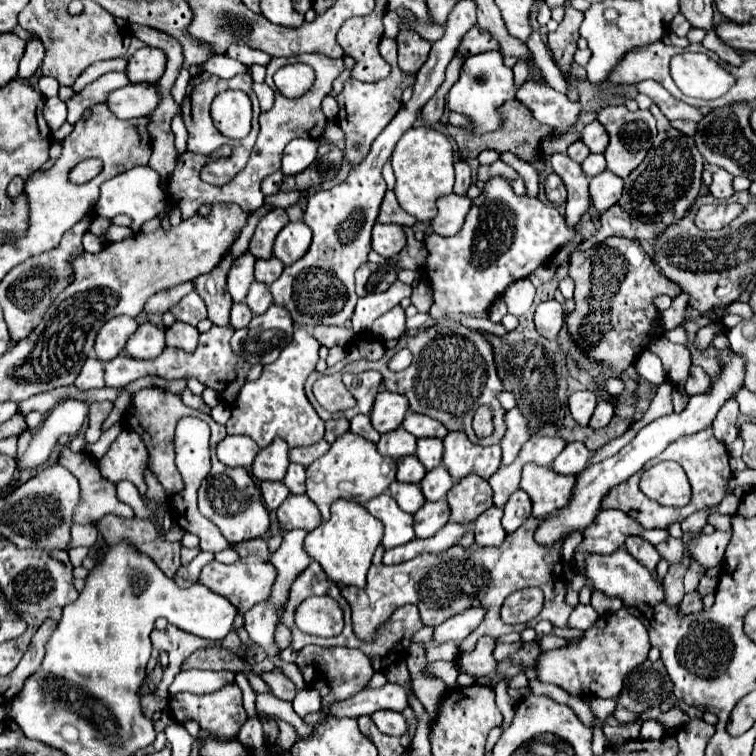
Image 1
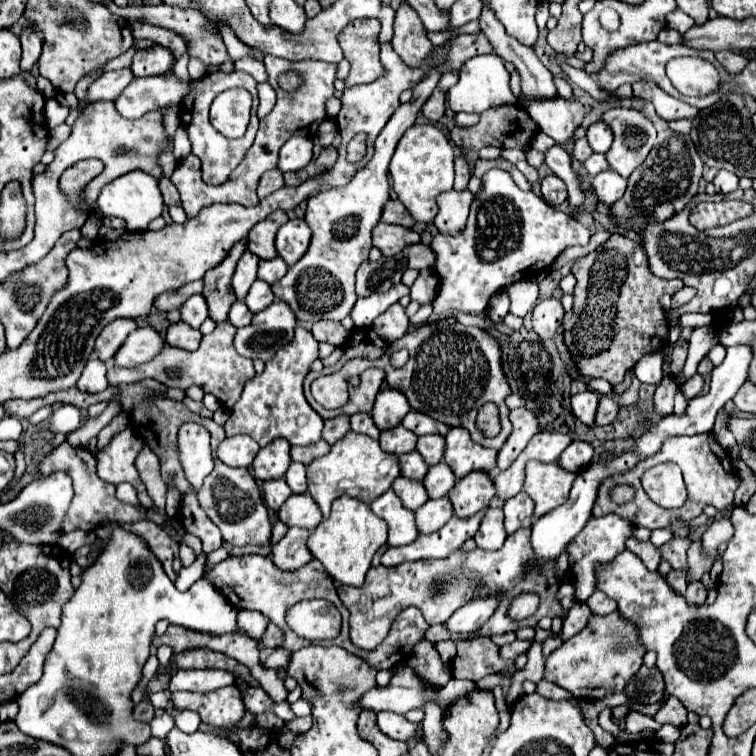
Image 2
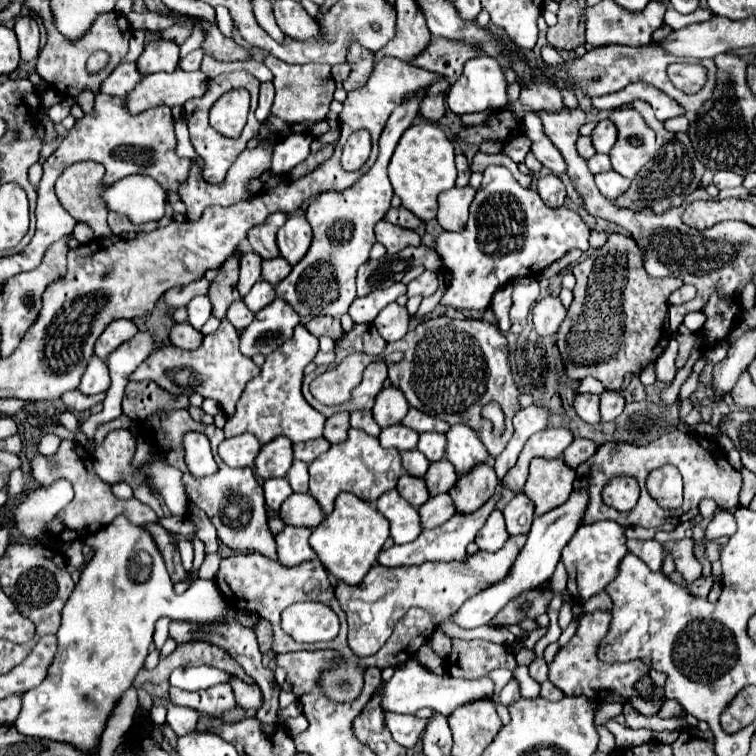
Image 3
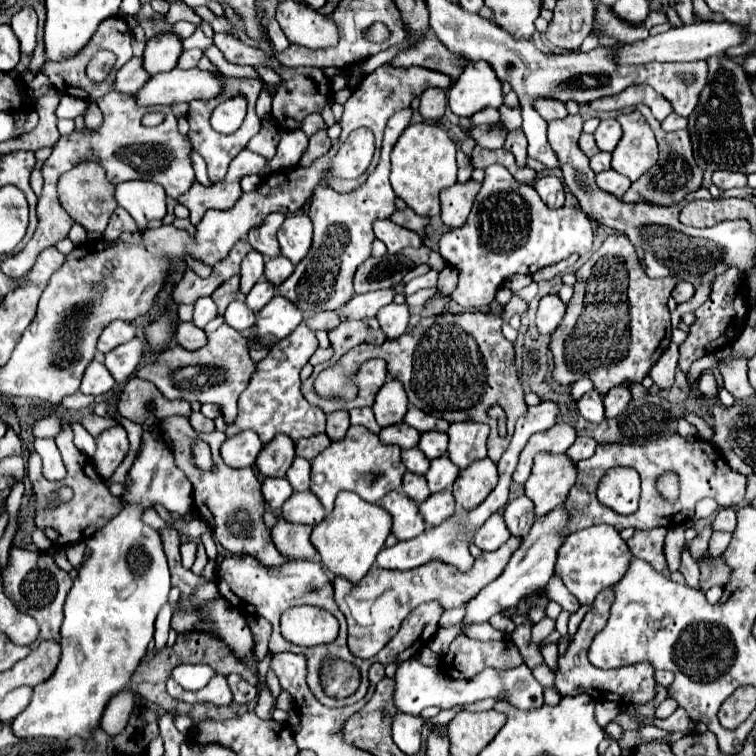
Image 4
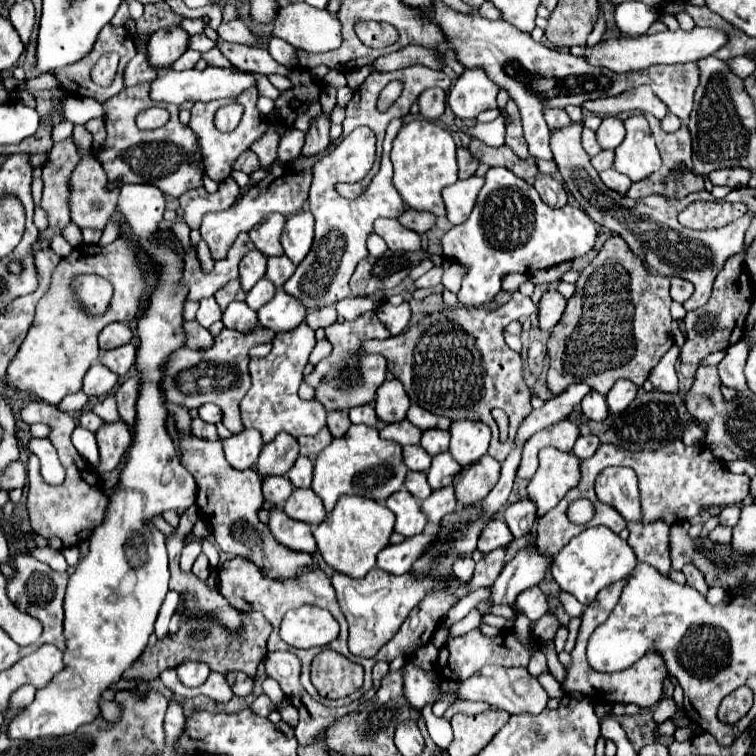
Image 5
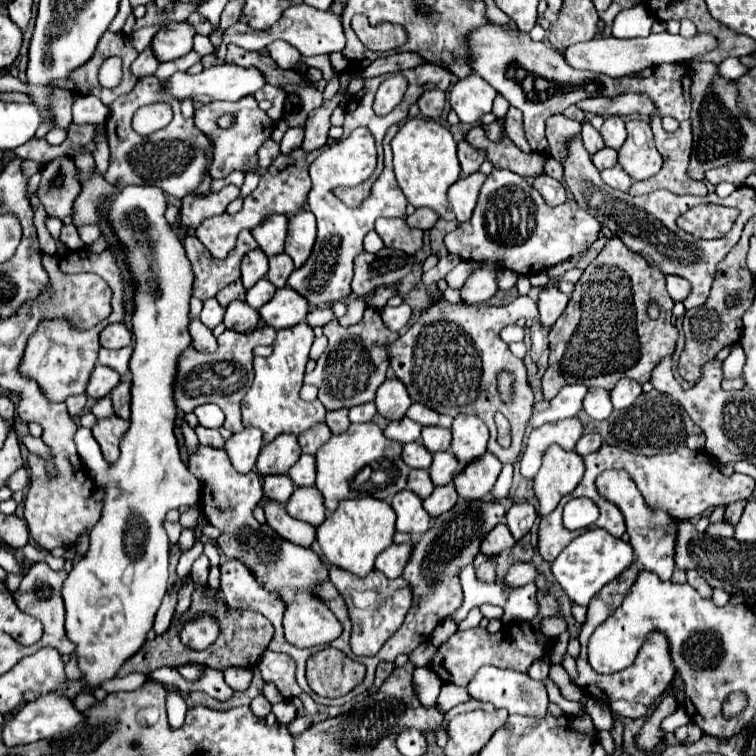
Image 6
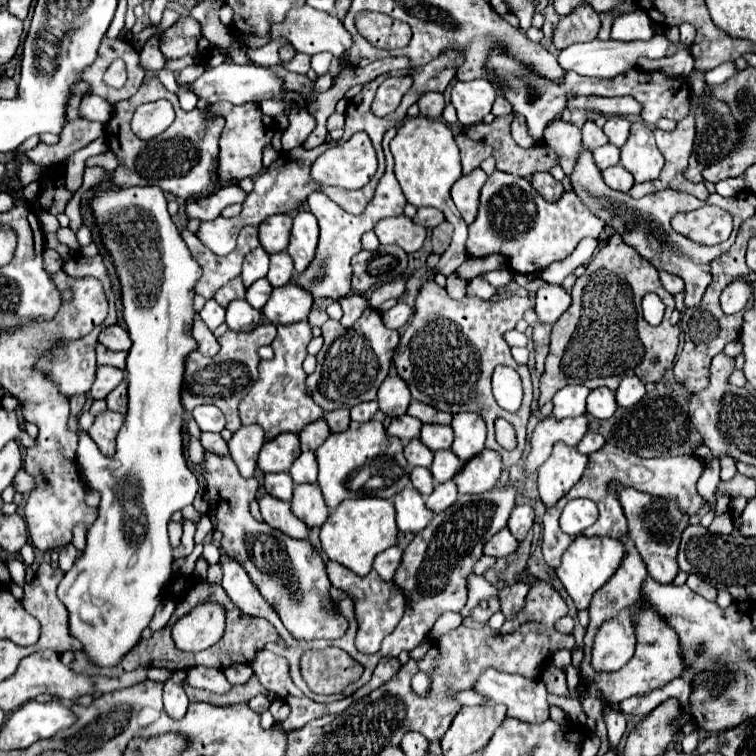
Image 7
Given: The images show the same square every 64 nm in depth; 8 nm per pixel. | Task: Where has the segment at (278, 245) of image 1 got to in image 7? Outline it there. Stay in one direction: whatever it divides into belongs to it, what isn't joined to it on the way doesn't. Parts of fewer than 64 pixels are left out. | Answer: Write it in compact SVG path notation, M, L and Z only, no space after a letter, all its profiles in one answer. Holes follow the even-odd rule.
M298 212L292 230L290 230L290 244L288 244L288 254L294 260L296 272L302 272L310 262L316 252L316 240L318 240L318 224L312 212Z

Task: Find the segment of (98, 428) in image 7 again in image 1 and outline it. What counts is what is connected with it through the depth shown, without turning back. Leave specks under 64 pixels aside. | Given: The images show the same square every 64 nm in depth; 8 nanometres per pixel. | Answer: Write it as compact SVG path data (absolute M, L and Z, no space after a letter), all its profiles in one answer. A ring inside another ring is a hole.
M122 430L120 436L112 442L110 450L98 460L98 468L106 480L114 484L120 480L128 480L140 490L142 496L146 496L146 466L148 452L134 430Z

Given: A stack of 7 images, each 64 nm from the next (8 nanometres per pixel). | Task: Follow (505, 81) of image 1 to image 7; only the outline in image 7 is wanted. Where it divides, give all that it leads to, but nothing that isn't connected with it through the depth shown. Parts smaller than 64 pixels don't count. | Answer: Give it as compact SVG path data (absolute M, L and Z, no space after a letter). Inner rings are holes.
M488 80L456 82L452 88L452 104L458 112L458 120L464 126L482 122L482 118L492 110L496 90Z

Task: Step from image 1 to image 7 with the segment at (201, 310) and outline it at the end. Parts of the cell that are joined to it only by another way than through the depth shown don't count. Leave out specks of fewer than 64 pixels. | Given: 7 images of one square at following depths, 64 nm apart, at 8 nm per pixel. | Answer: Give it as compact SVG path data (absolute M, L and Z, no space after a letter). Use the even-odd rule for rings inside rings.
M208 300L200 312L200 318L204 320L204 324L210 330L216 330L224 322L224 314L226 314L226 310L216 300Z

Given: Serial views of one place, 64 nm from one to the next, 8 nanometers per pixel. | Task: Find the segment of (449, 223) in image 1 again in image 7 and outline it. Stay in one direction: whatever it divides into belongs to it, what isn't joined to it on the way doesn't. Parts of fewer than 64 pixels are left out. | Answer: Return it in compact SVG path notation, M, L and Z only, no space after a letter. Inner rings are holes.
M476 168L474 172L470 172L468 176L462 176L454 182L452 186L452 200L460 212L460 216L464 218L466 224L472 224L474 216L476 216L476 208L478 208L478 198L480 198L480 188L486 182L486 174L482 168Z

